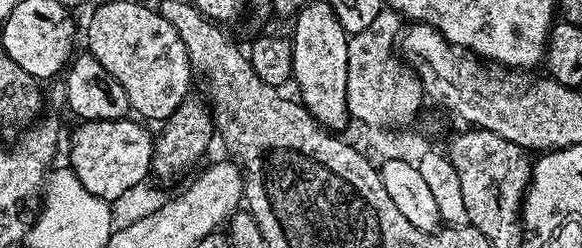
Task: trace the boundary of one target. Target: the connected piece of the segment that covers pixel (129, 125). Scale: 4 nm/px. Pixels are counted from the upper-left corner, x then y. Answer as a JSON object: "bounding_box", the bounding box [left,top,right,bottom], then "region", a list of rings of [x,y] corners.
{"bounding_box":[69,120,155,203],"region":[[[130,120],[82,121],[79,129],[70,137],[69,167],[92,195],[109,203],[115,203],[125,193],[132,192],[152,173],[150,164],[154,154],[155,134],[149,133],[141,120]]]}

